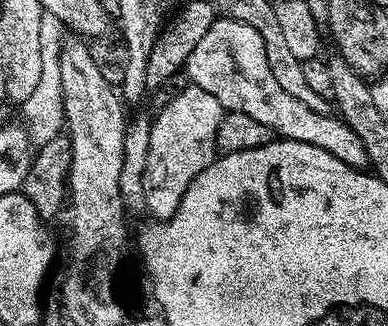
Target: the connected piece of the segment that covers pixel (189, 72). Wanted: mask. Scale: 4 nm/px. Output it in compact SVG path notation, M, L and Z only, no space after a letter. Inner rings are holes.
M230 17L214 20L211 31L207 31L207 35L203 35L203 40L195 46L195 51L191 51L183 73L184 76L189 76L188 80L192 84L203 91L208 91L210 95L215 95L215 99L219 99L222 110L251 115L251 119L263 123L263 127L267 127L278 138L323 147L323 151L331 151L335 159L343 159L343 163L347 163L352 169L365 169L369 165L369 156L359 135L355 135L355 131L351 131L351 127L347 127L347 123L341 120L340 116L311 111L311 107L299 103L299 99L287 95L287 91L279 87L275 75L271 75L271 63L267 63L263 39L259 31L255 31L255 27L247 27L247 23L239 23Z

